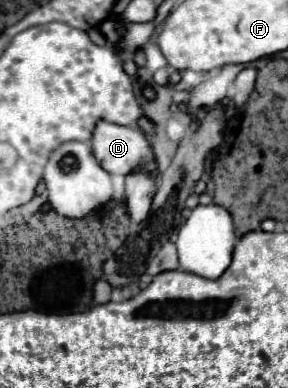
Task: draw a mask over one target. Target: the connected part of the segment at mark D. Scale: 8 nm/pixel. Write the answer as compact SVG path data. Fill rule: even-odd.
M99 121L97 127L95 127L95 131L93 131L91 145L93 145L95 159L109 173L127 177L131 173L143 171L143 173L149 173L149 175L157 177L157 185L159 185L161 173L157 169L155 151L153 151L151 143L149 143L149 139L147 139L147 135L143 131L137 131L137 129L131 129L131 127L123 127L123 125L115 125L115 123L109 123L109 121Z

